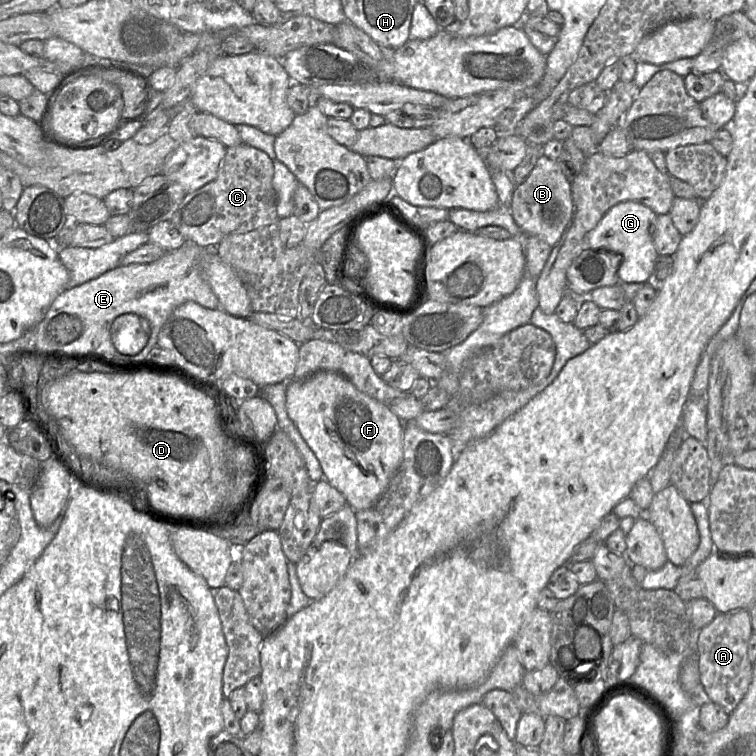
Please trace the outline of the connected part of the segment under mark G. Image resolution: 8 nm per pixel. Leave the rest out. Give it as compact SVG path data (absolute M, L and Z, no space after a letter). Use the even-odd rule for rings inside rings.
M625 201L613 206L599 221L597 226L587 233L586 246L594 250L604 250L611 254L611 260L616 260L618 257L618 276L620 283L653 283L655 263L658 258L658 253L654 247L652 239L652 227L655 223L657 214L645 206L644 204Z

